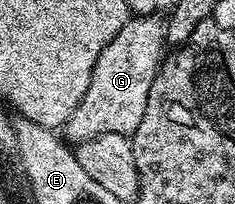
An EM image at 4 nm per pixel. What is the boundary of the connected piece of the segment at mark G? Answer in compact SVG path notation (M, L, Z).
M157 16L129 17L122 29L118 29L114 41L110 41L110 45L98 53L90 85L74 113L63 125L65 140L79 145L106 133L131 136L142 121L150 87L165 54L164 47L166 48L166 27Z

